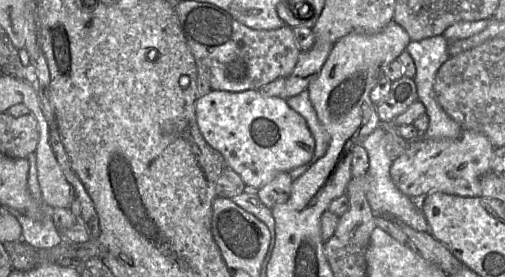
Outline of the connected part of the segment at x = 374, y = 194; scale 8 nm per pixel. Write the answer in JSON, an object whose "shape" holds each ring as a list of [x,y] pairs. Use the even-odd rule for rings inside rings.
{"shape":[[[377,126],[361,141],[360,146],[367,151],[369,158],[369,169],[366,173],[368,178],[367,200],[374,215],[395,218],[417,231],[428,232],[429,226],[421,211],[421,201],[424,197],[405,196],[391,179],[390,167],[395,159],[392,159],[386,151],[385,138],[381,128]]]}

